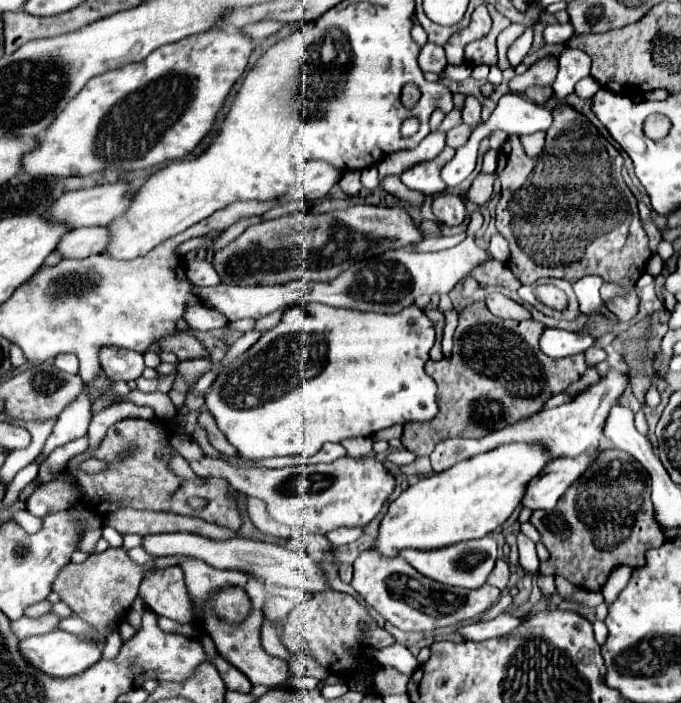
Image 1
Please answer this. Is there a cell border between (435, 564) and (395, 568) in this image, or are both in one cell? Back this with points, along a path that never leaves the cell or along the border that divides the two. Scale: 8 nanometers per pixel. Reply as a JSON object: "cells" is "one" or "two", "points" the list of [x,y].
{"cells":"two","points":[[399,556],[417,570],[419,574],[423,574],[423,576],[431,578],[435,582],[448,585],[448,587],[476,590],[486,583]]}

